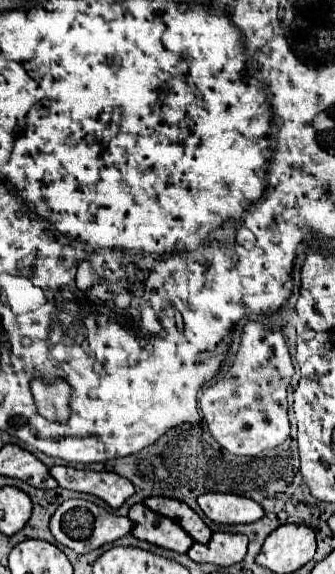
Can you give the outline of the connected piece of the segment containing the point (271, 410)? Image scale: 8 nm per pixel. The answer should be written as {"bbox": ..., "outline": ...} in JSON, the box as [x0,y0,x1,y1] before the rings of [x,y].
{"bbox":[199,321,293,457],"outline":[[[249,321],[245,325],[241,347],[237,353],[237,359],[225,379],[217,381],[215,385],[209,385],[199,399],[201,411],[205,421],[209,423],[211,435],[219,441],[221,447],[225,447],[233,455],[249,455],[255,457],[261,451],[273,449],[281,445],[289,437],[289,419],[287,419],[287,385],[293,377],[293,363],[291,355],[287,351],[287,343],[281,331],[269,331],[265,325]]]}

